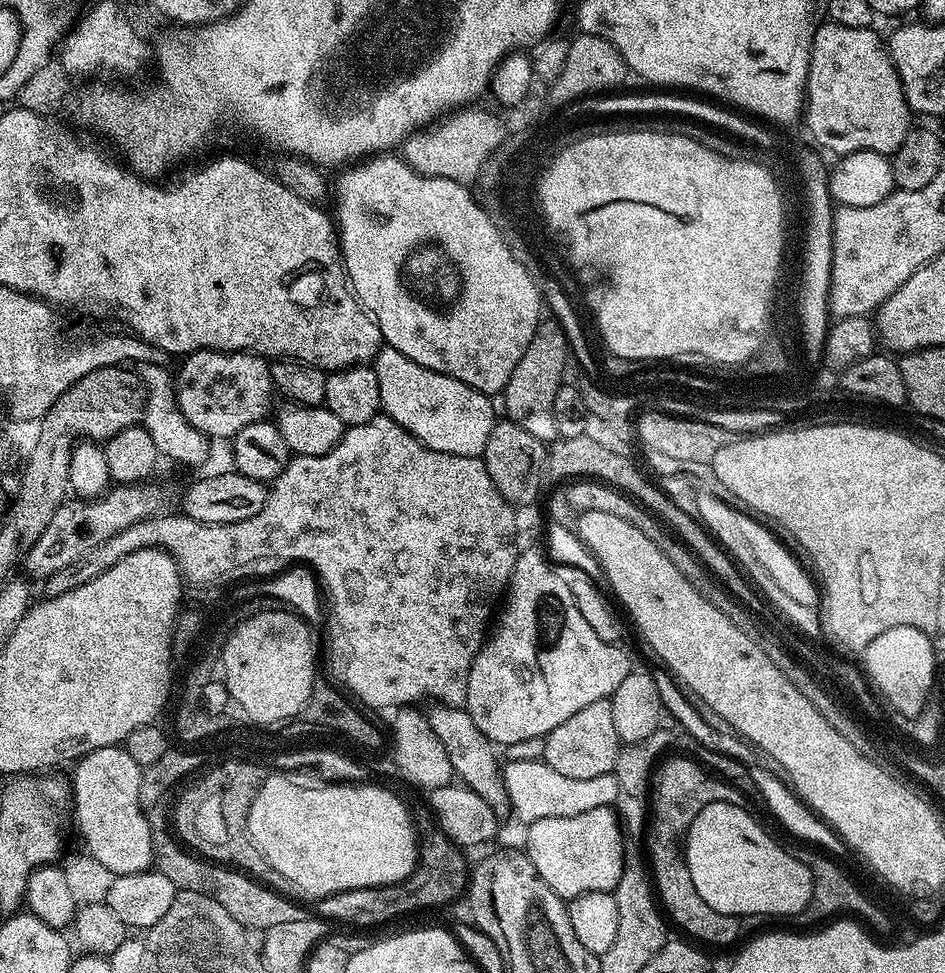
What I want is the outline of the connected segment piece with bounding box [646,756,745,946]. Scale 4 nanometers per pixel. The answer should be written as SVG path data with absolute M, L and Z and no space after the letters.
M680 756L667 760L665 759L655 769L654 779L650 785L652 828L650 824L646 832L646 852L650 857L650 872L654 877L654 888L658 893L659 903L670 920L672 915L673 922L682 931L689 932L684 934L693 941L704 946L732 944L743 934L745 921L741 917L714 910L714 906L710 906L710 902L706 902L702 894L698 894L698 890L694 888L694 878L690 878L686 841L694 818L698 818L698 814L706 810L706 806L743 805L744 796L740 792L735 792L730 785L715 780L706 769L699 768L692 760L683 760Z

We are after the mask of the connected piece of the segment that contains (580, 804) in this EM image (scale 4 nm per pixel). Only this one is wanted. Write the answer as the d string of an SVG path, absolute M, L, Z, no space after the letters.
M543 759L510 761L503 765L502 775L511 815L524 820L525 825L542 818L570 818L574 814L586 814L586 810L615 805L615 800L619 801L622 796L612 772L598 778L566 778L566 774L558 774L558 770L544 763Z

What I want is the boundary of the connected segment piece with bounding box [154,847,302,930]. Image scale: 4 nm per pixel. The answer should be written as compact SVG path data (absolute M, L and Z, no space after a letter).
M183 847L180 848L172 848L169 852L157 851L154 856L155 871L170 878L170 882L178 890L197 892L218 902L218 906L222 906L222 910L226 910L226 914L230 914L230 918L244 925L245 929L263 930L277 925L278 922L297 920L302 915L302 908L291 904L287 895L269 888L267 884L251 875L216 862L209 862Z

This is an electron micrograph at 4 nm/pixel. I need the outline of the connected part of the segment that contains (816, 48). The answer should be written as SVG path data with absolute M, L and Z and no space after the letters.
M824 22L821 28L819 25L812 33L806 81L808 128L822 147L829 148L835 154L870 150L891 157L914 124L914 113L906 102L900 76L892 65L885 41L879 40L872 31L871 27L855 28Z

